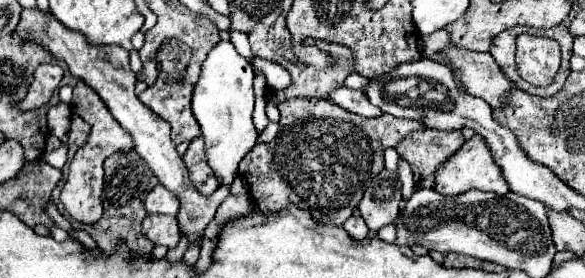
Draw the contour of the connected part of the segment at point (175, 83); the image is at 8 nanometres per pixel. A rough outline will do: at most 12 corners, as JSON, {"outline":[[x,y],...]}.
{"outline":[[162,60],[160,76],[138,96],[170,122],[174,144],[192,142],[192,84],[178,62]]}

